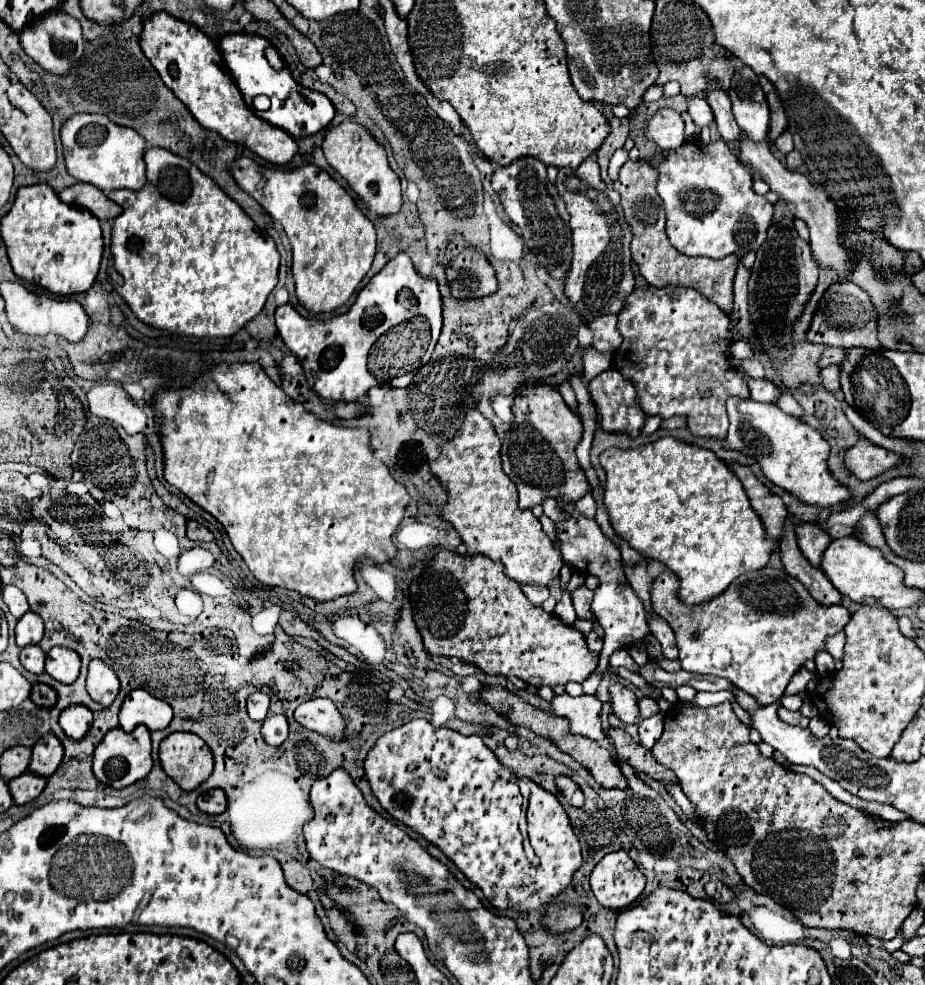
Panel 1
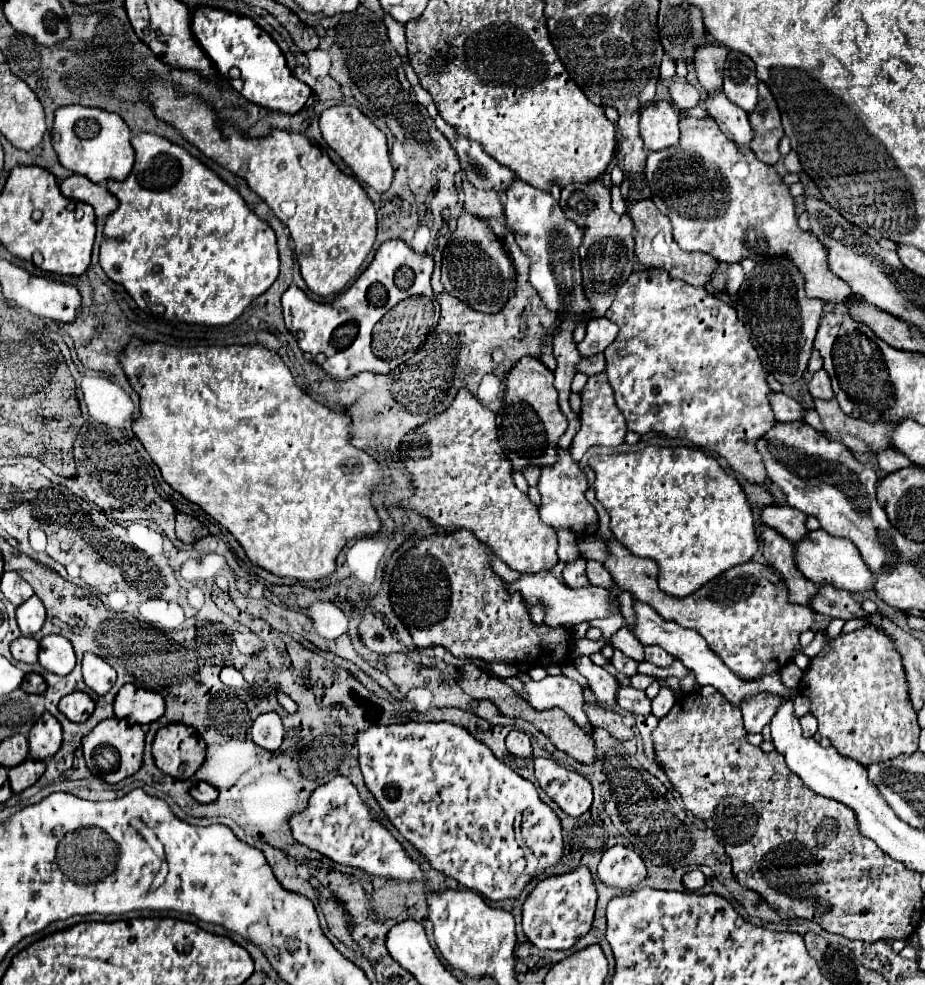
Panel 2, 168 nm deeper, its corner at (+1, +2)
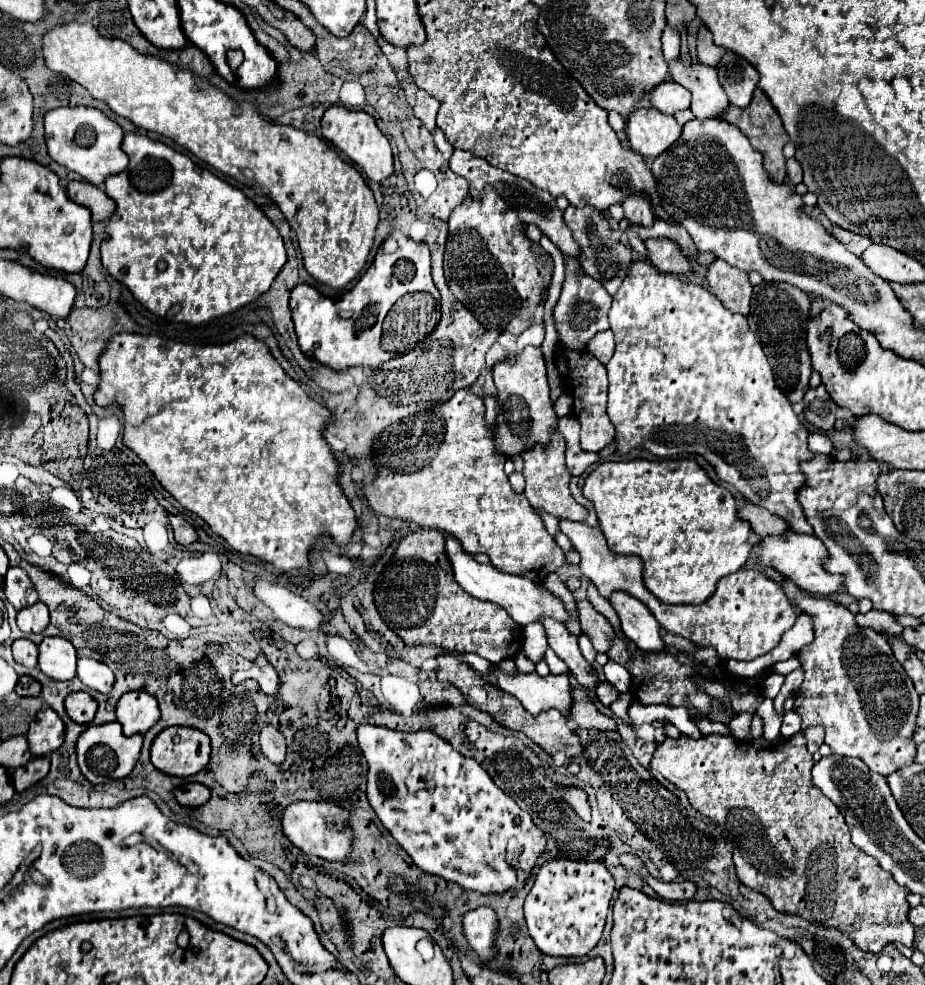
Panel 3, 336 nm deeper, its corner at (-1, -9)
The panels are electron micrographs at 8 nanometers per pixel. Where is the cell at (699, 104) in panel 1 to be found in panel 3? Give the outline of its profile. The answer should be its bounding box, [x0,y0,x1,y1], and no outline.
[650,81,690,115]

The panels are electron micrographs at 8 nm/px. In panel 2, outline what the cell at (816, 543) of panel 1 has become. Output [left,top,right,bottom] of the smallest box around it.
[762,506,808,544]

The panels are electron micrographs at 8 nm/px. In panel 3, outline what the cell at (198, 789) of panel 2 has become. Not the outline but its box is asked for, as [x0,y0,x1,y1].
[174,783,210,807]

